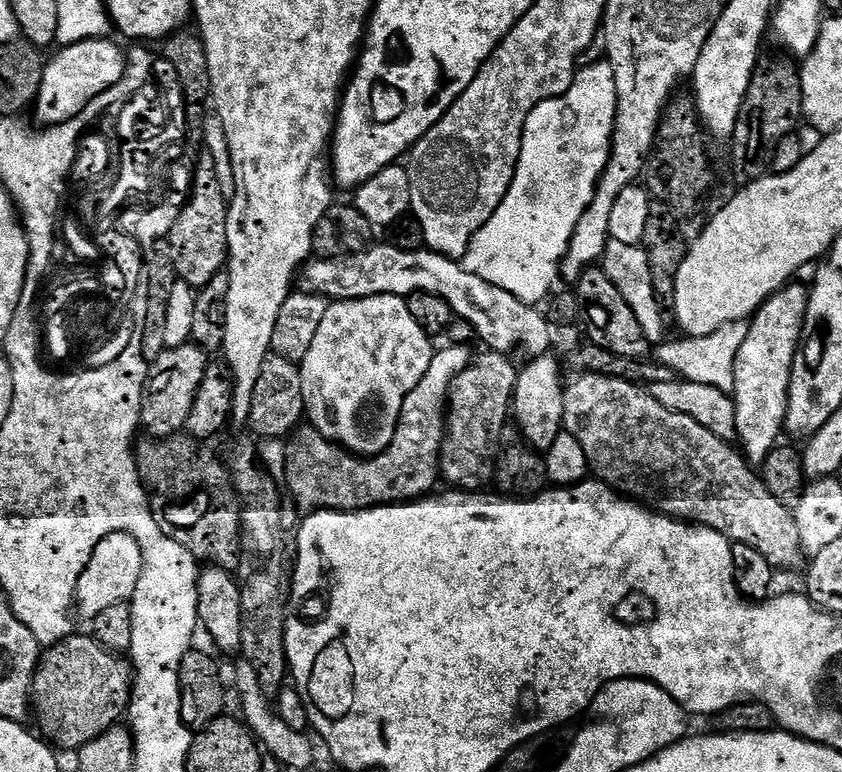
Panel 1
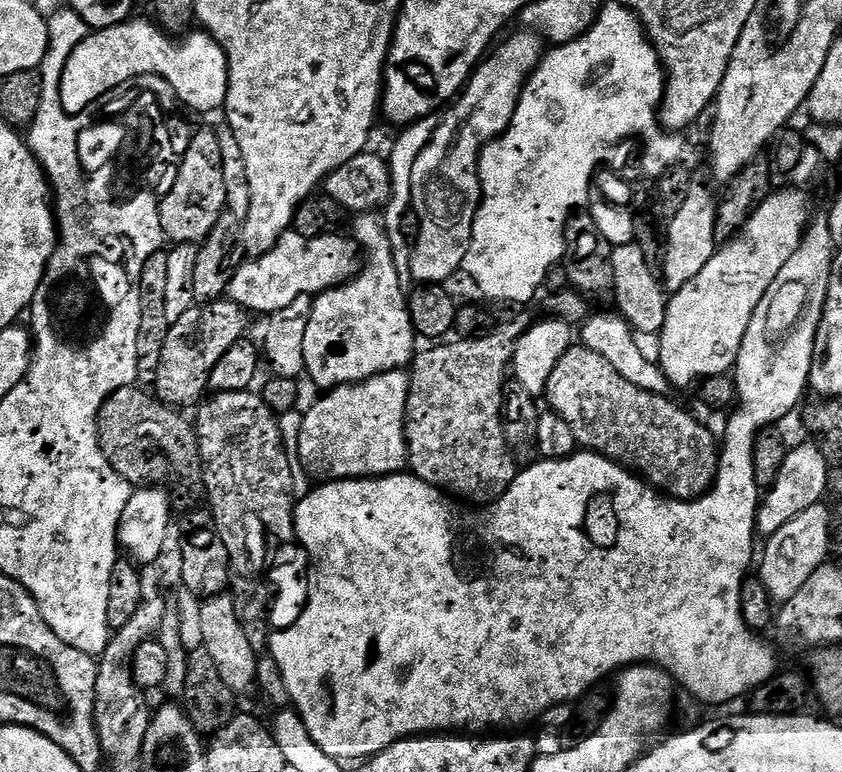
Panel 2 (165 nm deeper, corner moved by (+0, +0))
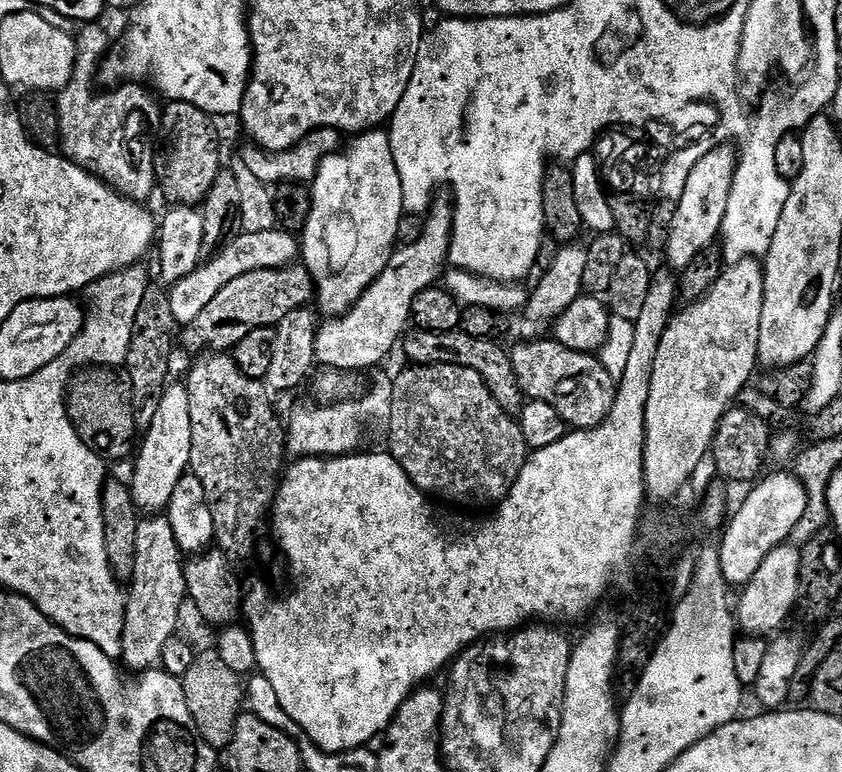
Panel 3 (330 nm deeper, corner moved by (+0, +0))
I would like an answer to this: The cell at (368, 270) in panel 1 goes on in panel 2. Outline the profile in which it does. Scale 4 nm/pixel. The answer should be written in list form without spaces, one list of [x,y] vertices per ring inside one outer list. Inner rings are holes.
[[[289,230],[270,251],[240,265],[228,287],[227,299],[252,314],[284,314],[299,296],[315,298],[330,288],[341,287],[349,283],[362,268],[361,249],[355,239],[347,239],[343,240],[340,234],[307,237]]]

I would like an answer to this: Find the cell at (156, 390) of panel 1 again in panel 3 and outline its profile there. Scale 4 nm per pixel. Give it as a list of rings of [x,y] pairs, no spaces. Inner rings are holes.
[[[293,262],[287,268],[250,270],[250,274],[242,274],[242,278],[234,278],[234,282],[222,286],[222,290],[214,294],[214,302],[210,302],[194,322],[183,325],[178,340],[190,351],[200,352],[196,354],[224,354],[242,342],[250,330],[275,328],[290,310],[307,308],[313,300],[312,275],[303,263]]]

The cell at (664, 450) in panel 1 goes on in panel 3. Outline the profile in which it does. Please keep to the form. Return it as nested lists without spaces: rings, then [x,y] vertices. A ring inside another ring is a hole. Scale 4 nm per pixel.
[[[555,338],[523,343],[516,349],[513,347],[510,352],[521,393],[528,400],[550,402],[550,406],[562,414],[569,429],[597,428],[610,414],[616,397],[617,381],[612,380],[603,362],[587,352],[570,350]]]

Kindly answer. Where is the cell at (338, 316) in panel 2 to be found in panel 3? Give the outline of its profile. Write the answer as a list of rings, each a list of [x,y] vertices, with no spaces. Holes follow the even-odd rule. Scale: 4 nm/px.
[[[361,132],[353,135],[351,140],[352,145],[348,149],[337,150],[320,163],[316,178],[310,184],[312,209],[302,233],[302,263],[312,275],[314,304],[328,318],[344,315],[359,302],[382,270],[386,270],[398,244],[396,235],[400,232],[400,219],[406,216],[402,202],[402,178],[398,178],[398,166],[394,166],[388,132]]]

